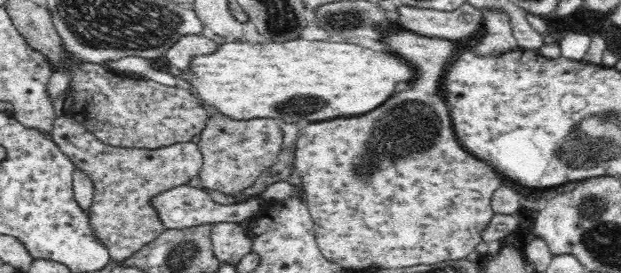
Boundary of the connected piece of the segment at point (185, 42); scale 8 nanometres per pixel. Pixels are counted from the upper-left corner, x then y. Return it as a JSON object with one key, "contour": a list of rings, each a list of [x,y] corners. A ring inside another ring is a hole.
{"contour":[[[204,35],[184,36],[174,46],[170,46],[165,54],[166,60],[171,64],[173,70],[179,72],[188,72],[192,66],[192,60],[196,56],[206,56],[206,54],[214,54],[218,50],[218,44],[212,39],[204,37]]]}

